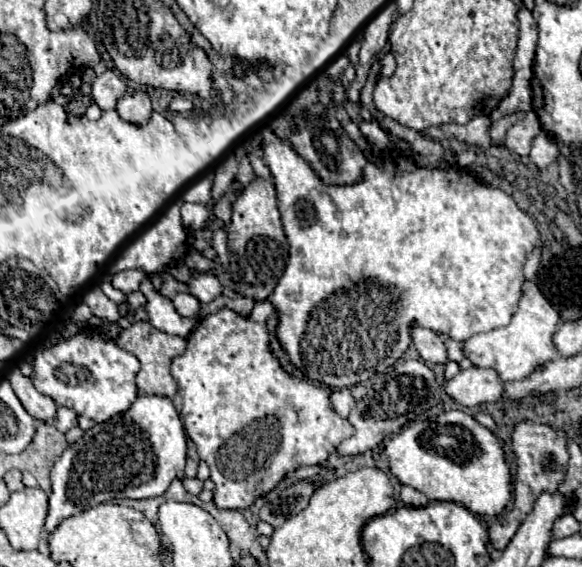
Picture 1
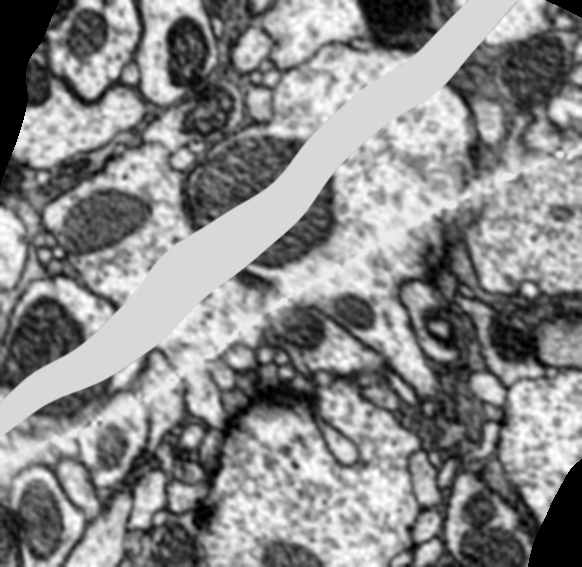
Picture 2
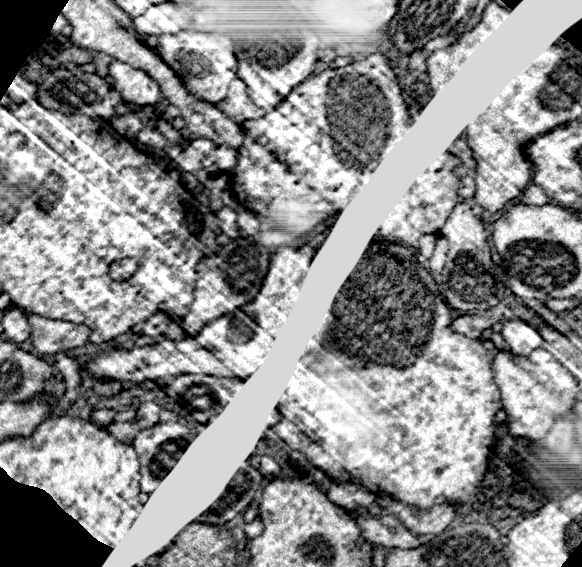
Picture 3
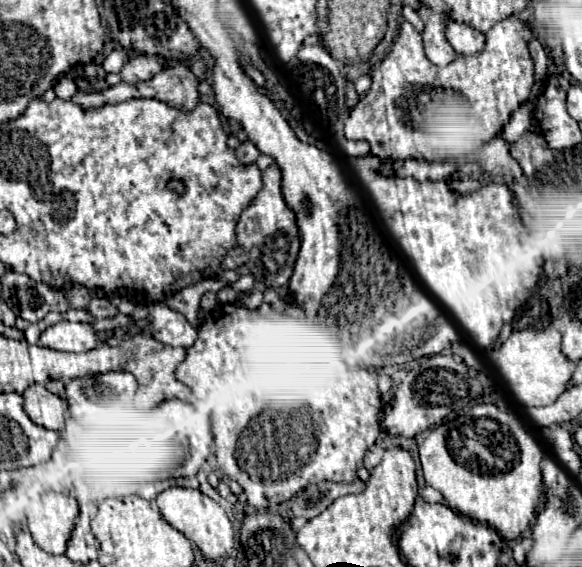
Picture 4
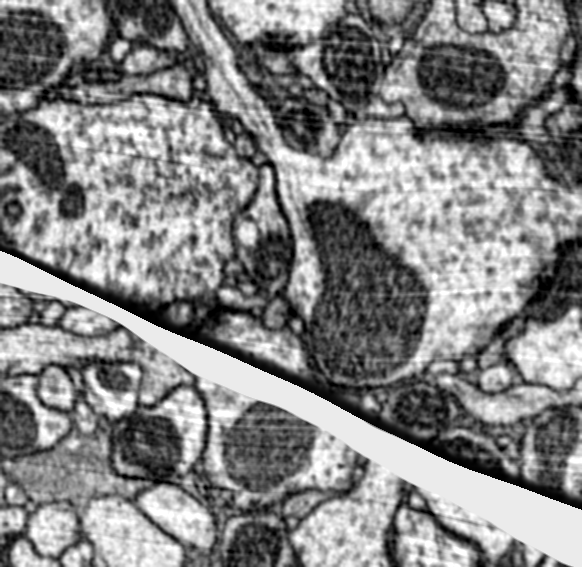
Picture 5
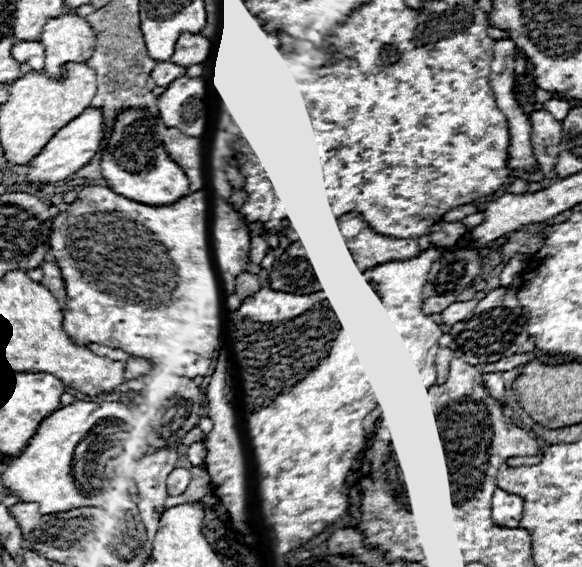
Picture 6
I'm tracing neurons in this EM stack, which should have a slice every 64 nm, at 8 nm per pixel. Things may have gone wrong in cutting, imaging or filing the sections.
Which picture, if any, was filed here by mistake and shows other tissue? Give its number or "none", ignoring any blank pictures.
none

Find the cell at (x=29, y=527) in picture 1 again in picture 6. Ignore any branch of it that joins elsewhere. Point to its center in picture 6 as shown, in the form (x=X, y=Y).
(x=66, y=39)

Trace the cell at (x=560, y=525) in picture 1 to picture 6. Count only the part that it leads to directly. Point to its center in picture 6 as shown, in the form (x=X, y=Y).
(x=38, y=566)

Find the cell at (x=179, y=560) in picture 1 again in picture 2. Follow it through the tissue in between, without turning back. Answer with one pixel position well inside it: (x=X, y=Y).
(x=1, y=244)

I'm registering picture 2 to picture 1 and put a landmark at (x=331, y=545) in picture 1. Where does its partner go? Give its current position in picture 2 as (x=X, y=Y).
(x=58, y=122)

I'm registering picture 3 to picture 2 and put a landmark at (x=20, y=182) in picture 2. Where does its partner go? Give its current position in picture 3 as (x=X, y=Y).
(x=416, y=34)

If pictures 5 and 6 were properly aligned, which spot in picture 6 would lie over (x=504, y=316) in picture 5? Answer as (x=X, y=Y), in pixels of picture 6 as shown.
(x=227, y=492)

